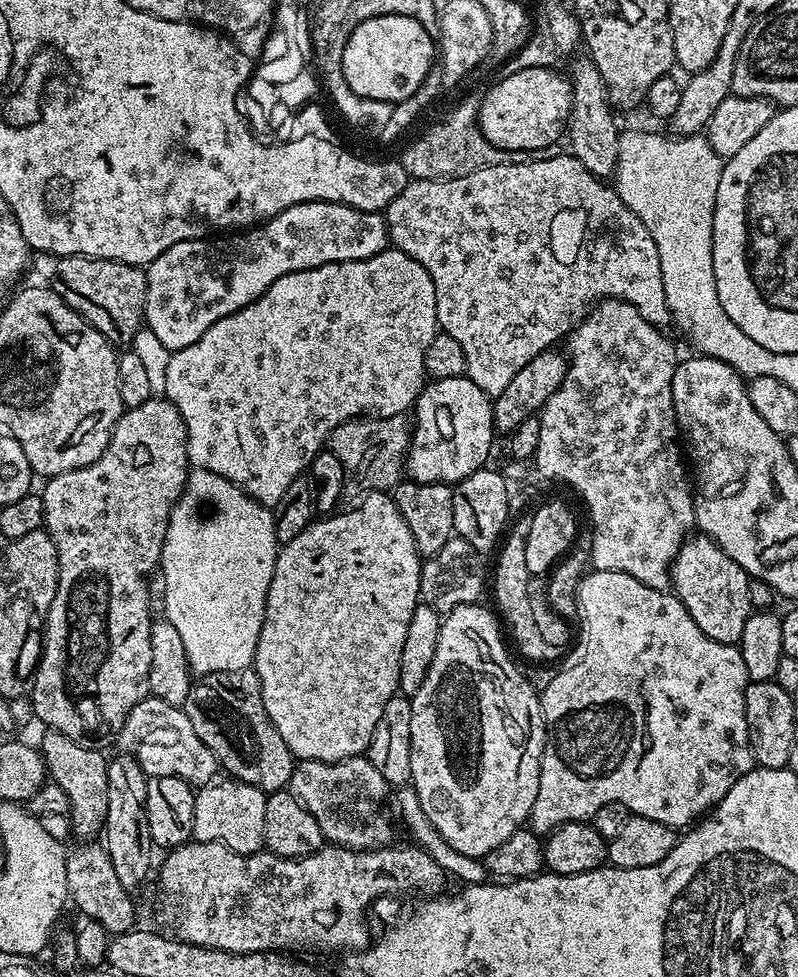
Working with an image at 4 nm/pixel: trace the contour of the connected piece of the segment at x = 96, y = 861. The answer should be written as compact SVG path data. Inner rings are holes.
M84 842L81 848L67 853L66 882L71 903L77 904L89 920L96 920L112 936L120 936L123 932L133 931L136 924L136 908L132 905L133 897L118 882L118 874L114 874L114 862L110 862L108 852L96 842Z

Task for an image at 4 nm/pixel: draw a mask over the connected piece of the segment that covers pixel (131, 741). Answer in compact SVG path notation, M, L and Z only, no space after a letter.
M150 694L145 700L138 702L138 706L134 706L134 710L130 710L126 722L120 727L118 739L120 739L119 751L134 756L142 766L142 770L150 778L154 776L177 776L193 786L211 784L217 779L216 755L206 746L206 742L202 742L202 738L198 738L194 726L190 726L190 718L184 713L181 705L162 702L157 696Z

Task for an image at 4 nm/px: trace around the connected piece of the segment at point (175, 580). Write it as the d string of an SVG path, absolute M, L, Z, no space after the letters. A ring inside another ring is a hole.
M197 467L189 471L184 493L168 519L158 572L164 575L163 615L182 637L188 667L197 677L253 667L277 551L276 517L269 505L259 504L222 474Z

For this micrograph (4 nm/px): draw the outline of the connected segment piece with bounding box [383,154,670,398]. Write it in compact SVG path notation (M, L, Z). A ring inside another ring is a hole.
M562 154L558 158L546 158L546 162L530 162L529 164L503 164L502 166L490 166L482 170L474 170L474 174L466 174L462 178L454 178L453 180L414 180L409 179L408 184L396 197L388 203L386 211L383 213L384 221L388 224L388 238L395 247L401 252L410 254L410 258L414 258L422 266L426 266L426 270L430 274L430 278L434 282L434 290L436 291L436 323L446 333L450 334L450 338L454 338L462 346L463 352L466 354L466 375L472 379L474 386L478 386L478 390L482 390L490 398L495 398L498 394L502 394L502 390L506 390L506 386L510 386L514 374L518 374L518 370L522 370L522 366L526 366L531 360L535 360L538 354L549 351L553 346L565 339L568 333L587 317L590 309L601 300L624 300L628 304L632 304L642 314L642 318L646 318L648 322L657 326L664 326L669 323L670 313L668 311L668 303L666 302L666 290L662 290L662 262L658 262L658 246L654 246L654 238L650 238L650 230L646 230L646 226L642 222L642 218L638 218L638 214L634 214L622 202L622 198L616 192L615 187L608 188L603 179L594 174L590 174L590 170L586 170L586 166L582 166L582 162L578 162L576 157L571 154Z

